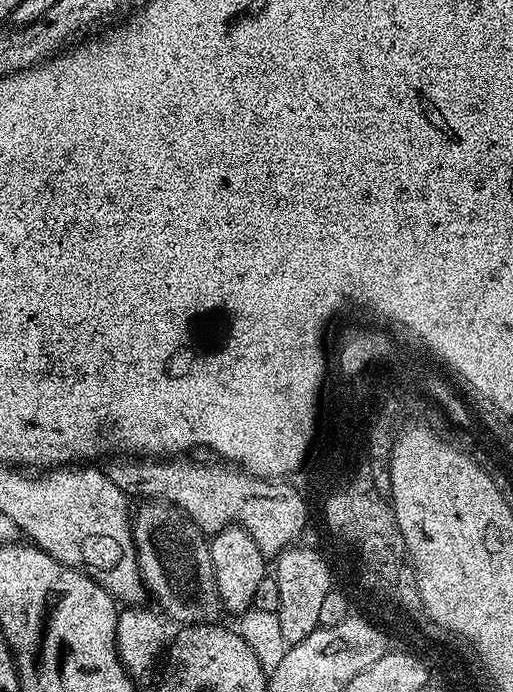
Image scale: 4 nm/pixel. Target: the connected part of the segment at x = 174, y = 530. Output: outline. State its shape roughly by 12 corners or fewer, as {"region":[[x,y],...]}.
{"region":[[179,508],[133,521],[140,579],[177,625],[221,619],[210,544]]}

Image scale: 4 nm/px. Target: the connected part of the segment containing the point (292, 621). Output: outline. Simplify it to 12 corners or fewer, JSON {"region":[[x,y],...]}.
{"region":[[314,549],[274,560],[275,614],[290,646],[321,627],[332,572]]}

